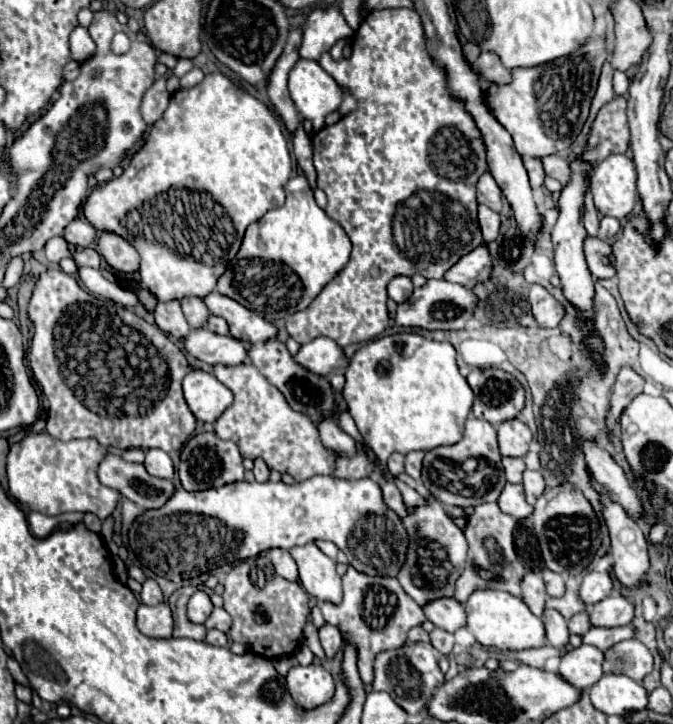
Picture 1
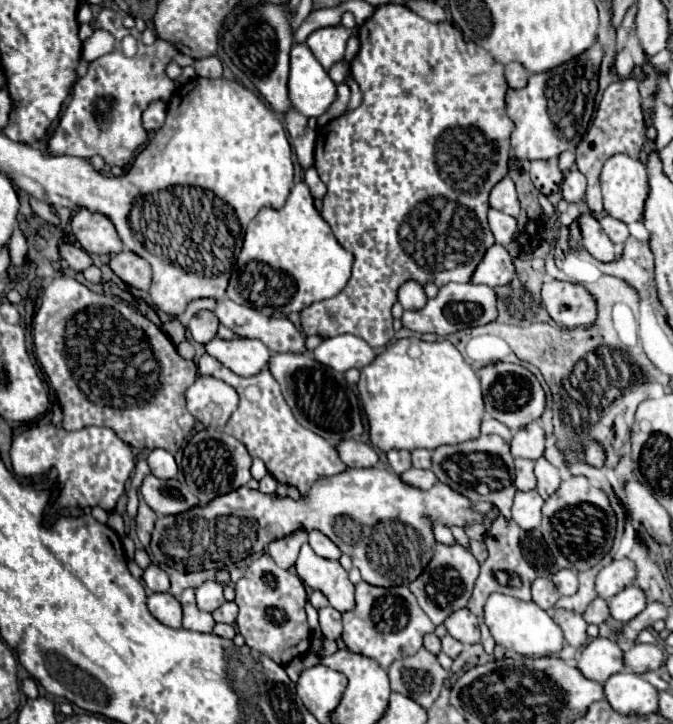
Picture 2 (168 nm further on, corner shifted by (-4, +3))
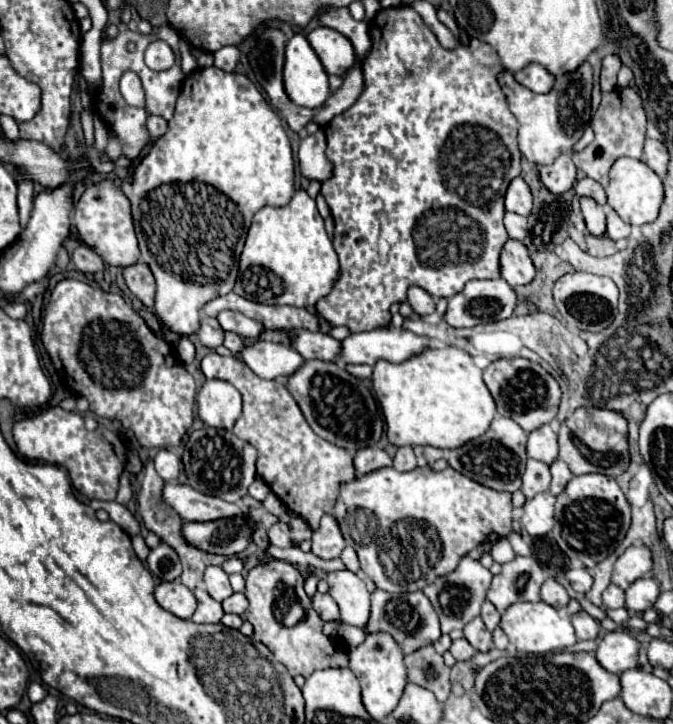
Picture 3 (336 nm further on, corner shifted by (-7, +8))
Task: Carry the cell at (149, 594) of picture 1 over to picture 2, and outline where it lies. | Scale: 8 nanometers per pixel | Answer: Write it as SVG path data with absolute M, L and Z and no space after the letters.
M150 564L144 574L142 574L142 580L144 584L152 590L152 592L168 592L170 590L170 580L168 580L168 574L156 566L156 564Z

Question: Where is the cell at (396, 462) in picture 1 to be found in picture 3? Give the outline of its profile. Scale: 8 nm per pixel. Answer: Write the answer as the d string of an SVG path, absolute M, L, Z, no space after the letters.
M405 445L405 447L399 447L397 449L397 455L393 457L393 467L397 471L411 471L417 467L417 461L415 461L415 453L413 453L413 447Z

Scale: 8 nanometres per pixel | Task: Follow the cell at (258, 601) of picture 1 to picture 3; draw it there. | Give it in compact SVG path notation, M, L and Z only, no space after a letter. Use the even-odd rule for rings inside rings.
M273 559L273 561L267 561L265 565L257 565L257 567L249 569L249 573L245 577L245 591L243 591L249 601L245 619L255 629L253 639L267 645L269 651L273 653L273 657L279 663L283 663L293 677L295 675L309 677L317 669L347 665L345 643L341 641L341 649L339 649L339 643L335 639L325 637L321 633L323 621L321 621L321 617L317 617L317 613L311 605L311 599L305 595L303 581L305 579L291 563ZM299 603L301 603L301 607L299 607ZM295 611L299 611L303 615L301 615L301 619L297 619L295 625L287 627L285 619L289 613L295 613Z

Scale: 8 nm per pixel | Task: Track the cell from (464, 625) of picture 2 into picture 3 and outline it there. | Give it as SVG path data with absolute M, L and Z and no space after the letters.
M475 617L473 621L469 621L469 623L463 627L463 633L465 633L465 639L467 639L477 651L487 651L487 649L493 647L491 633L485 629L481 617Z

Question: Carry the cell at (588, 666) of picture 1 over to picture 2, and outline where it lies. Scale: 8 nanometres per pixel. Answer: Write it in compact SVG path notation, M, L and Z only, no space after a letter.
M594 638L588 642L578 658L578 668L580 672L596 682L606 682L616 672L622 672L624 668L624 658L622 658L622 648L610 640L610 638Z

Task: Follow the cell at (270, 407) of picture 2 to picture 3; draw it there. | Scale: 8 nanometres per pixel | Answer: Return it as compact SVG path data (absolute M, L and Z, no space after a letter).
M215 351L203 357L201 369L207 379L217 377L239 389L243 395L243 415L235 421L233 433L257 449L257 473L261 473L271 491L293 513L301 515L311 529L317 529L319 519L331 513L341 481L355 477L351 453L313 433L299 405L279 379L261 379L245 363L235 357L221 357Z

